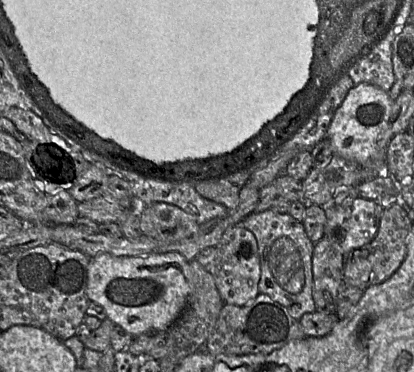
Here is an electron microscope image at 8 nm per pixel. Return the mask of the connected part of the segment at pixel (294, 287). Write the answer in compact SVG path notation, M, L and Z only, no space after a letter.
M271 208L250 214L240 225L251 231L257 240L261 267L259 292L285 307L296 320L305 313L317 311L313 300L312 270L315 243L308 238L303 223L289 213L277 213Z

